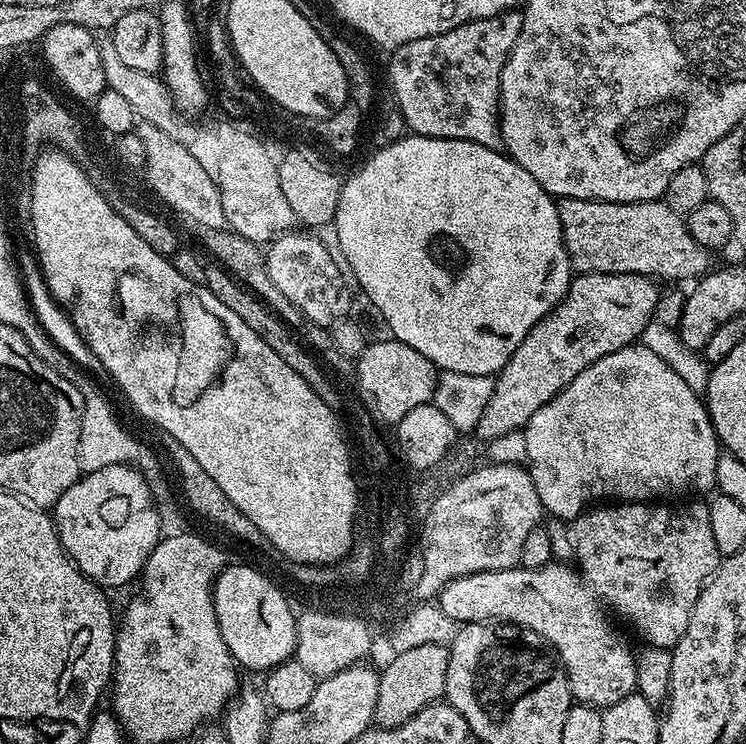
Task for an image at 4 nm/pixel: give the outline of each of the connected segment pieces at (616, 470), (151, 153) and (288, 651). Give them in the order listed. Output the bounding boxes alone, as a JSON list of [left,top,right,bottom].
[[523,346,722,521],[139,124,224,228],[212,563,297,673]]

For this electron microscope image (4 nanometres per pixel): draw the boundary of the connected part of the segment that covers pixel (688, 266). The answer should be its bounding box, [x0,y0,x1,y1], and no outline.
[558,196,709,282]

